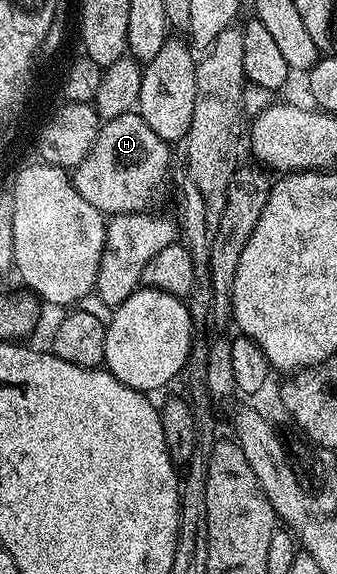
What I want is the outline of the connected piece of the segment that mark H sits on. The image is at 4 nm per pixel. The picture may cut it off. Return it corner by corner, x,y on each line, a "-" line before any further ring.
136,111
116,115
99,128
92,151
73,170
74,186
104,215
153,210
170,173
170,149

